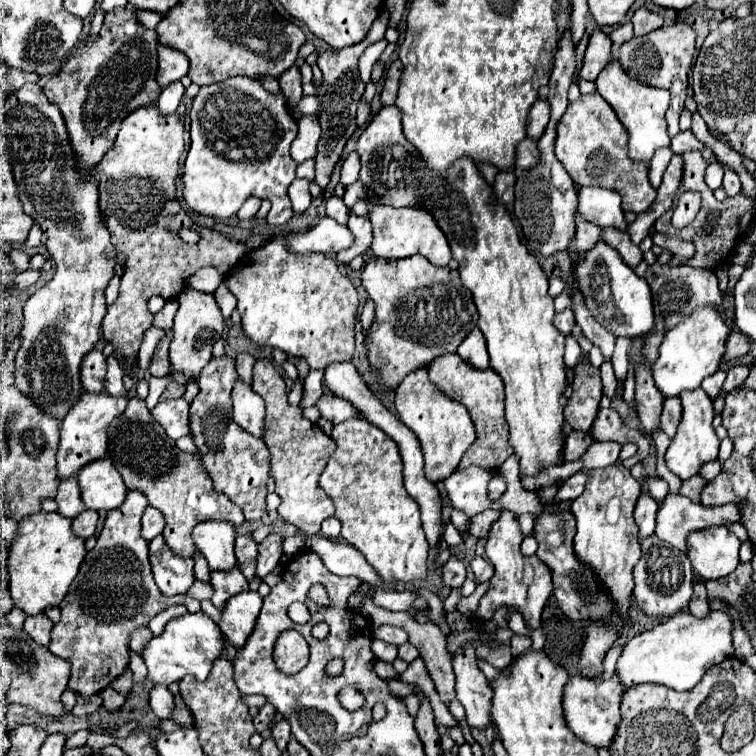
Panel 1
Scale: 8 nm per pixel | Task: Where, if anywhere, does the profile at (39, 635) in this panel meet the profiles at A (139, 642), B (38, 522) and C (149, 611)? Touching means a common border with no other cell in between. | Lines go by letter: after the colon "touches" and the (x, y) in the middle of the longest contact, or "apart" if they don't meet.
A: apart
B: touches (35, 615)
C: touches (50, 634)

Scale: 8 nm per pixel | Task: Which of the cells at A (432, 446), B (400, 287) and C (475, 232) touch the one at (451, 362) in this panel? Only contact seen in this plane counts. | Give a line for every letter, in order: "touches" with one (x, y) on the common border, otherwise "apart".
A: touches (460, 404)
B: touches (441, 355)
C: touches (504, 408)

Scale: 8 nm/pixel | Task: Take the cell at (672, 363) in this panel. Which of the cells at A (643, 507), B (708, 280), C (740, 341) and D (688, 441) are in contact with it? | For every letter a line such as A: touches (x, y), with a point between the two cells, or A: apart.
A: apart
B: touches (693, 311)
C: touches (725, 345)
D: touches (688, 389)

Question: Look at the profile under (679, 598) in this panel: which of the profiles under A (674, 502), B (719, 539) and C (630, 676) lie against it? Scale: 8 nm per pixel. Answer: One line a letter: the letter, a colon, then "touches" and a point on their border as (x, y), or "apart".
A: touches (669, 543)
B: touches (690, 561)
C: touches (674, 614)

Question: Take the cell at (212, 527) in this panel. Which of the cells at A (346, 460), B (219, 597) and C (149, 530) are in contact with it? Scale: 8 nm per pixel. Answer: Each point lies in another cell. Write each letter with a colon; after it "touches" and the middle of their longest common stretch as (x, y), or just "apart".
A: apart
B: touches (223, 571)
C: apart

